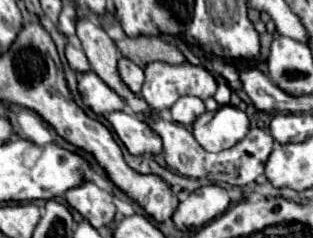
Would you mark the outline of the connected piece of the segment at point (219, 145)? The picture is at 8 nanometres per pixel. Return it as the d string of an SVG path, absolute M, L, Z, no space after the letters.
M220 106L216 112L204 112L192 126L198 144L208 152L220 152L238 144L250 128L248 116L236 106Z

